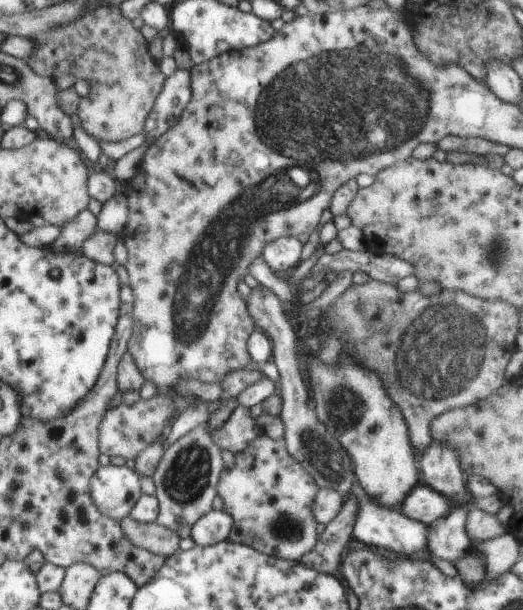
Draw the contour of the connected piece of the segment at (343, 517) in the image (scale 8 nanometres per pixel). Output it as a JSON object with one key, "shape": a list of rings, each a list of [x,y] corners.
{"shape":[[[353,490],[345,498],[345,504],[320,533],[319,541],[310,553],[303,554],[299,561],[305,567],[322,574],[336,574],[341,559],[347,552],[347,544],[352,536],[358,504]]]}

